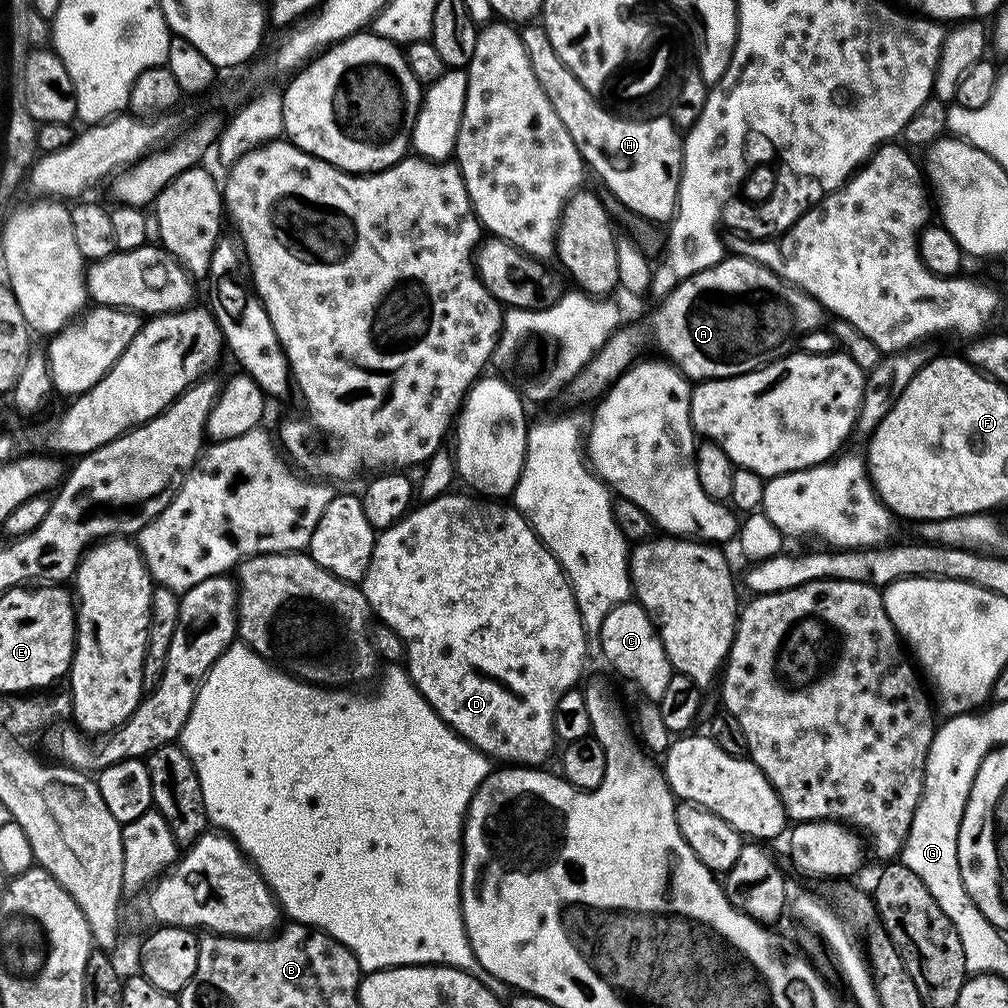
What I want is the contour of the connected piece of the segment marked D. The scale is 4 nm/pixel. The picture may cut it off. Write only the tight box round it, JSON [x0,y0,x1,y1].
[362,494,589,766]

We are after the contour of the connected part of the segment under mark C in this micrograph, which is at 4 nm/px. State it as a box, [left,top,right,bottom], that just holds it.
[602,598,674,702]

